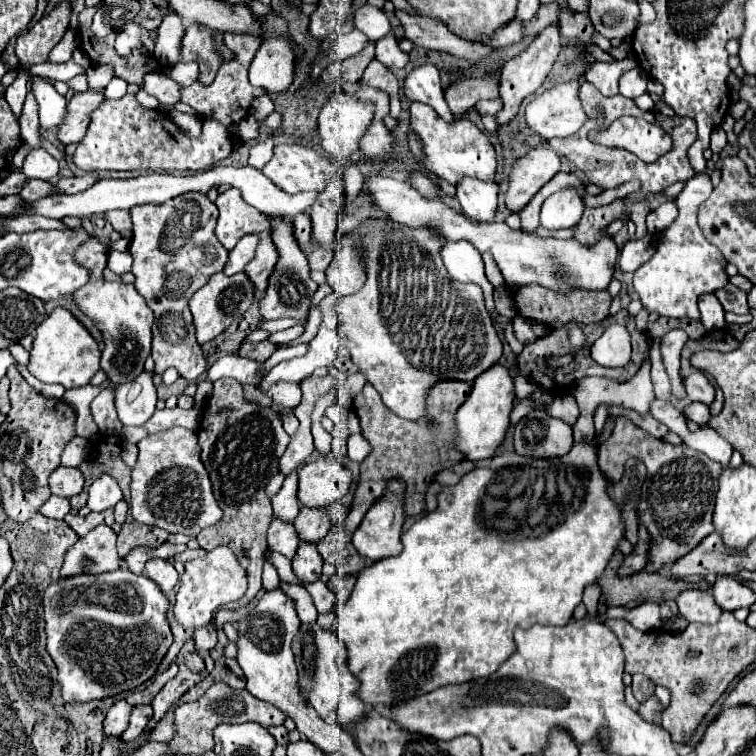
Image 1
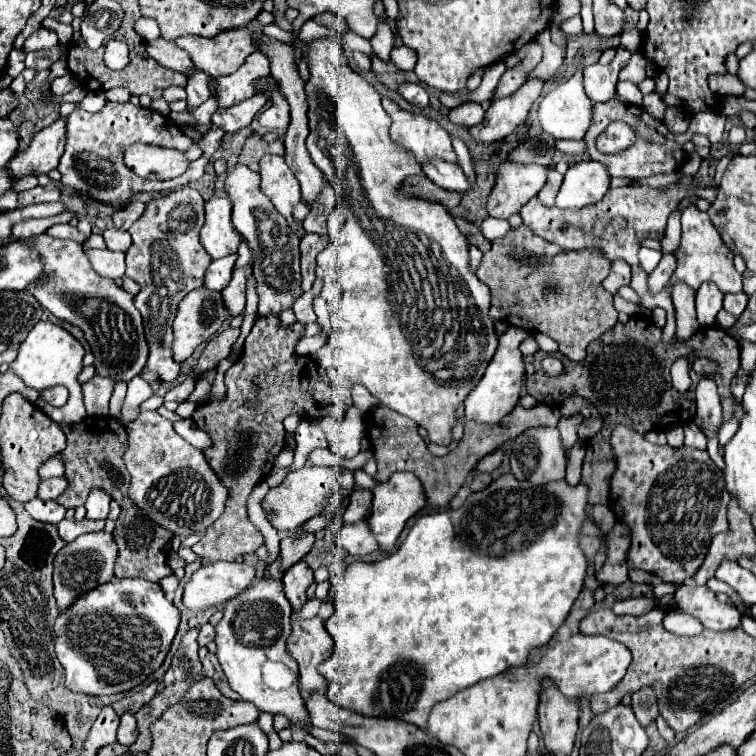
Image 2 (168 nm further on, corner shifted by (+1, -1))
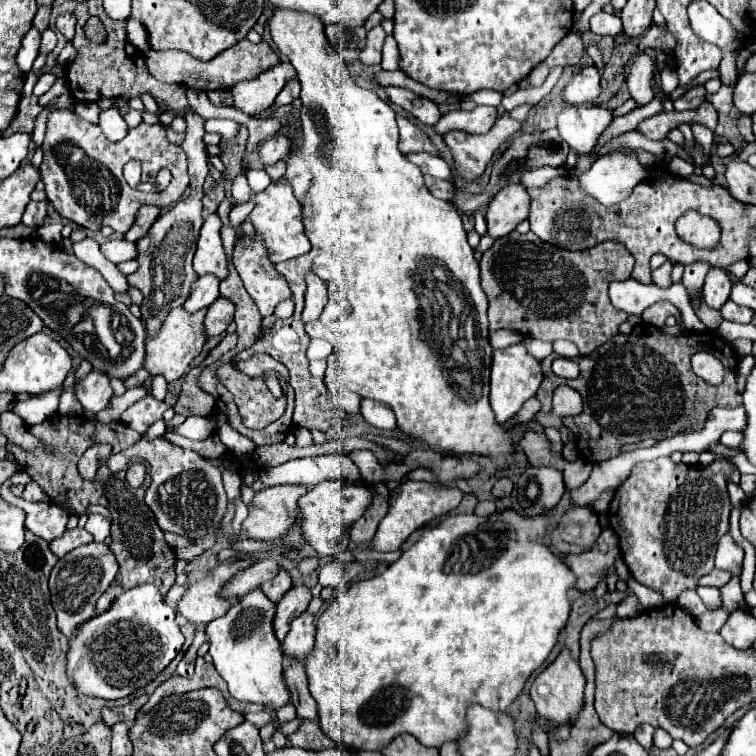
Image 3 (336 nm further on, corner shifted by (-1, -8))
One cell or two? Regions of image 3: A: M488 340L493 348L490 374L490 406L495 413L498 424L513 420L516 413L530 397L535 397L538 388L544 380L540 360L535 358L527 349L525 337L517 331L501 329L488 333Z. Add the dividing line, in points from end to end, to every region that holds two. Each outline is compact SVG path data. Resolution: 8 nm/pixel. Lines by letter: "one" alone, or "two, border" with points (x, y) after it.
A: two, border (523, 341), (520, 340), (504, 348), (493, 350)

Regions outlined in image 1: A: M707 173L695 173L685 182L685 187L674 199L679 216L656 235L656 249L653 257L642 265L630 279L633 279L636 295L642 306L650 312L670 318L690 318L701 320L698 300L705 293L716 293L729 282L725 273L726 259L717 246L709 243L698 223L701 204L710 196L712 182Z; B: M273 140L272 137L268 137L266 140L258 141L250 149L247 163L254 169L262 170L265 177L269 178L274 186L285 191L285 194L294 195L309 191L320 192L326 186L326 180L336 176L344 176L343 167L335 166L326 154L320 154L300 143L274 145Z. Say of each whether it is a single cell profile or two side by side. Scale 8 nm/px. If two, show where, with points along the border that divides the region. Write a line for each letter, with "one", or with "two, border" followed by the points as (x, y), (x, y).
A: one
B: two, border (275, 145), (272, 148), (270, 159), (262, 169)

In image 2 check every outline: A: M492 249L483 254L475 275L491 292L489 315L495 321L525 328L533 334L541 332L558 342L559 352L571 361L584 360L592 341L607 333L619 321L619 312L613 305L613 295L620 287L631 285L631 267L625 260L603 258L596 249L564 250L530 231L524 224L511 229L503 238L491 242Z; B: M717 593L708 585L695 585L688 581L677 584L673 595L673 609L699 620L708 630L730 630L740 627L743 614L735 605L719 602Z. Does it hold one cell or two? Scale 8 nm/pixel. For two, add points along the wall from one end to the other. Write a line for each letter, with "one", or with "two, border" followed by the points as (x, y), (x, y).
A: two, border (611, 261), (609, 272), (603, 278), (602, 284), (612, 295)
B: one

